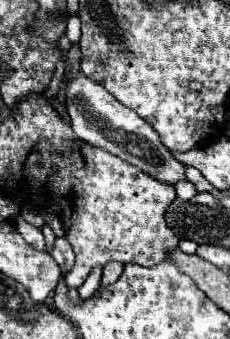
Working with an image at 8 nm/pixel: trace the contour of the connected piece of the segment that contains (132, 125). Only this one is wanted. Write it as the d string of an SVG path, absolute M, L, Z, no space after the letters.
M72 45L72 49L68 51L68 63L66 63L66 71L70 75L68 91L66 91L66 111L70 115L70 125L76 133L76 137L90 145L102 147L102 149L110 151L112 155L118 155L120 159L128 161L130 165L142 169L144 173L148 173L150 177L154 177L162 183L176 185L178 181L186 179L186 175L184 175L186 165L182 161L178 161L174 157L174 153L160 141L158 131L146 119L138 117L126 105L116 101L98 83L80 75L78 63L80 63L80 47Z

